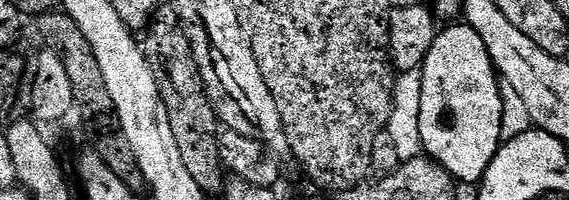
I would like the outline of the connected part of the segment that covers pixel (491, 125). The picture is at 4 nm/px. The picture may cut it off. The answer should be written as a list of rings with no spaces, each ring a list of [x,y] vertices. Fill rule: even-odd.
[[[452,23],[447,27],[449,29],[439,30],[422,66],[424,91],[420,132],[423,148],[427,156],[439,162],[459,182],[480,183],[506,137],[501,78],[488,42],[479,29],[467,23]]]

